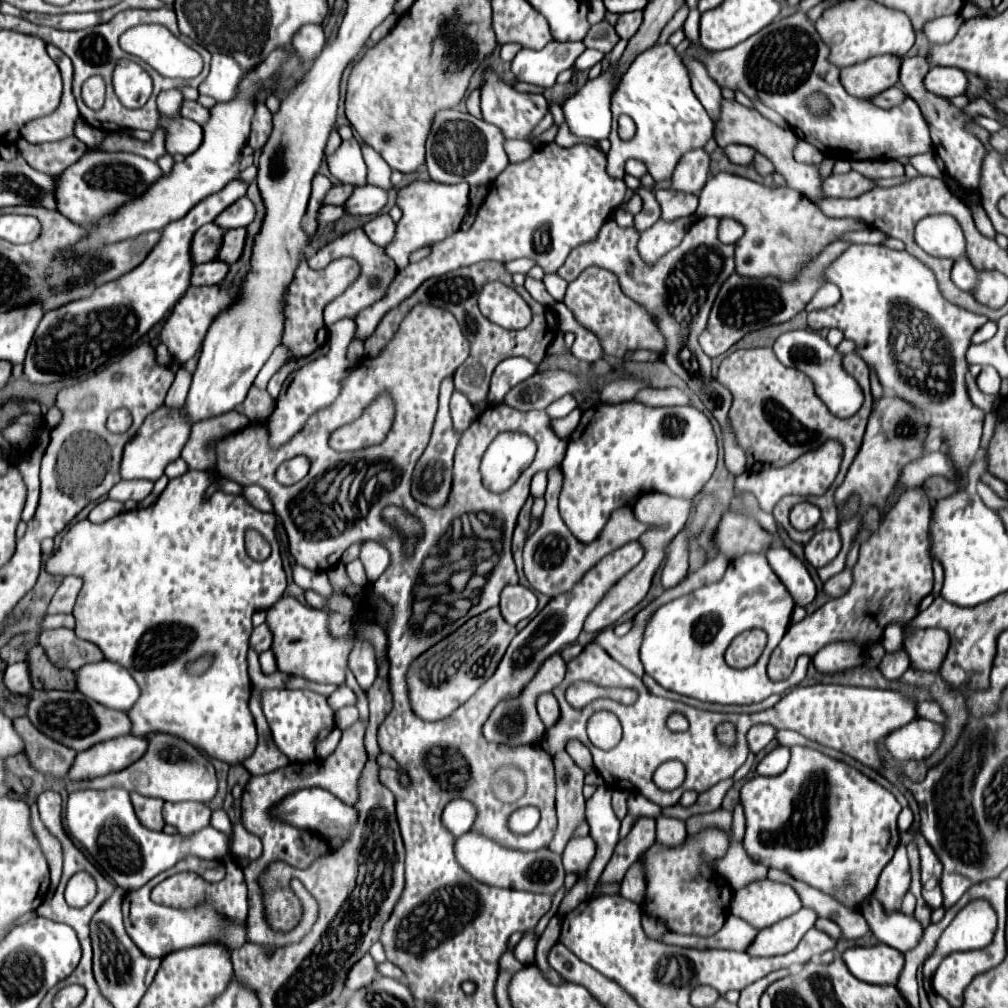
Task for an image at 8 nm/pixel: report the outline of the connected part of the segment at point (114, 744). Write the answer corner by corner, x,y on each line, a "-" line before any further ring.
119,736
119,740
107,740
103,744
91,746
87,752
79,752
69,778
73,780
91,780
111,772
119,772
139,760
147,752
147,740
139,736

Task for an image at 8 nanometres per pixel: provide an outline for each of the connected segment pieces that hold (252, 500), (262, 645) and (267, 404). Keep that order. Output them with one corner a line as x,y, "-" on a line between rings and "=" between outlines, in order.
247,486
247,488
243,490
243,496
247,498
247,502
249,502
253,508
257,508
257,510
261,510
261,512
273,512
273,504
271,504
271,500
269,500
269,494
267,494
263,488
259,488
259,486
=
261,624
261,626
257,626
257,628
253,630
249,644
251,644
257,652
265,652
265,650
271,648
271,644
273,644
273,632
267,628
267,624
=
253,386
247,394
247,400
243,404
239,404
239,408
235,408
235,410
245,414
251,422
263,424
269,418
269,414
273,412
273,408
275,408
275,400
269,396
269,392
267,390
257,390

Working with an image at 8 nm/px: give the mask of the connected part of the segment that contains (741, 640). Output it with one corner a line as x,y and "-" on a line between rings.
747,630
729,644
725,660
731,668
749,668
759,660
765,644
767,644
767,634
763,630

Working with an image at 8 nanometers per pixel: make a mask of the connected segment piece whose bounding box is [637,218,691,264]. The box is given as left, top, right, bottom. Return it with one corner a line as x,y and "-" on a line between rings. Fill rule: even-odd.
677,218
677,220
657,220
651,228
641,232
641,238
637,244
639,254
643,254
646,264
654,264
657,258
667,254
671,248
675,248
683,236
685,230
691,226
689,218

